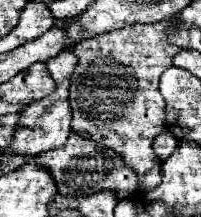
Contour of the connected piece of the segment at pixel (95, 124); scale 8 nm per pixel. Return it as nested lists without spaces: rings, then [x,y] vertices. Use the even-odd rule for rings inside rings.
[[[170,20],[156,24],[132,24],[122,30],[104,32],[90,40],[80,40],[72,52],[78,56],[78,66],[72,74],[70,84],[70,108],[72,108],[72,130],[84,138],[104,142],[130,164],[140,176],[140,190],[150,190],[160,182],[160,160],[152,152],[152,140],[166,130],[166,100],[158,90],[158,80],[166,68],[172,66],[174,56],[180,52],[178,46],[166,42],[164,32]]]

